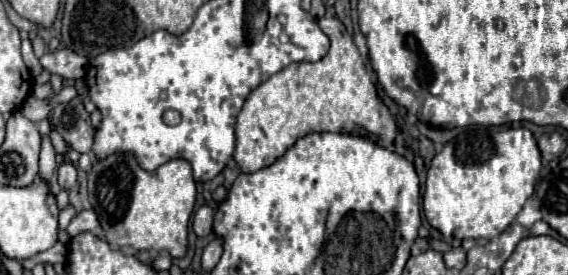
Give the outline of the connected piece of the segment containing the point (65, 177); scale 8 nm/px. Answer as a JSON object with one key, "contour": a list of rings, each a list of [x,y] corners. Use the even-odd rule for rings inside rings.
{"contour":[[[63,162],[57,170],[57,176],[59,176],[59,186],[69,190],[77,182],[77,168],[71,162]]]}

